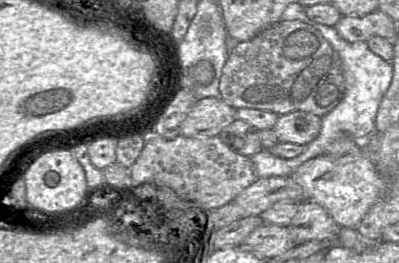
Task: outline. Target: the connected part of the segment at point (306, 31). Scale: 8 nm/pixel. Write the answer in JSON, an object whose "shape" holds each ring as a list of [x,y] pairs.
{"shape":[[[280,20],[251,40],[238,42],[229,52],[222,69],[219,91],[220,97],[235,109],[263,109],[278,115],[306,111],[322,117],[332,111],[345,96],[343,61],[337,50],[314,27],[299,20]]]}

